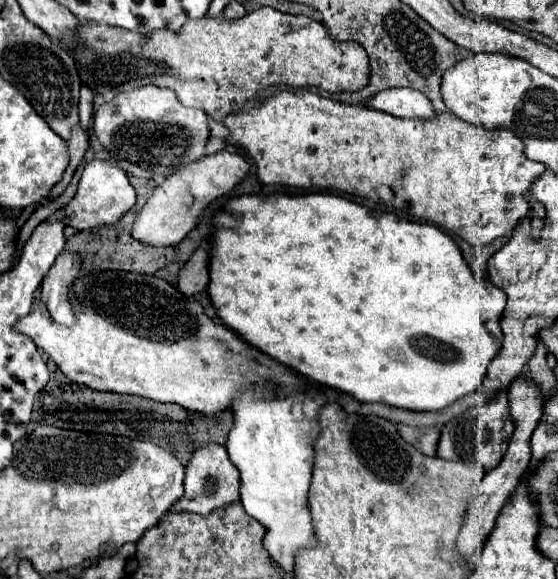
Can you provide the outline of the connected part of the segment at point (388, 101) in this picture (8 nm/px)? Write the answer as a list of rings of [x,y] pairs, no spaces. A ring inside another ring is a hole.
[[[388,89],[368,101],[368,107],[406,119],[432,119],[436,111],[424,93],[414,89]]]

